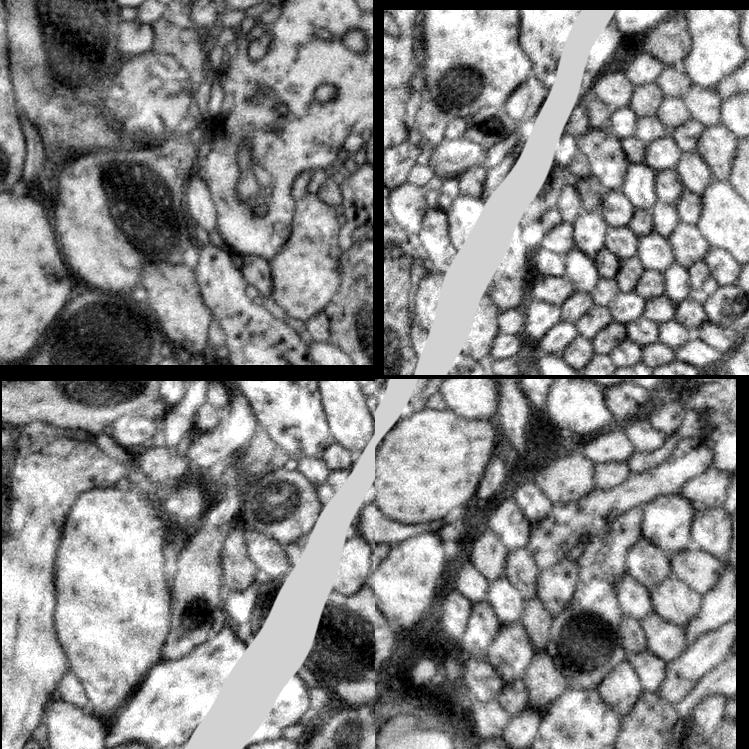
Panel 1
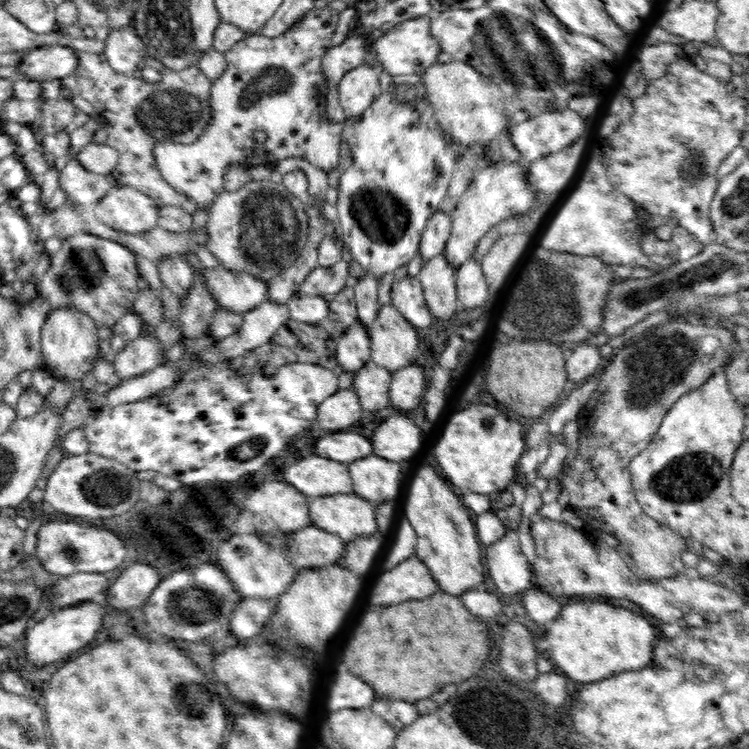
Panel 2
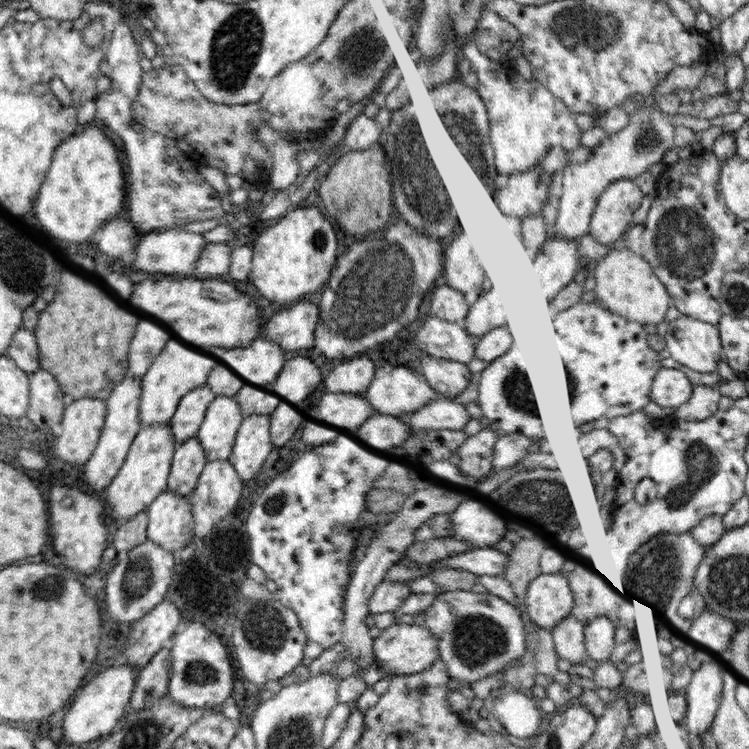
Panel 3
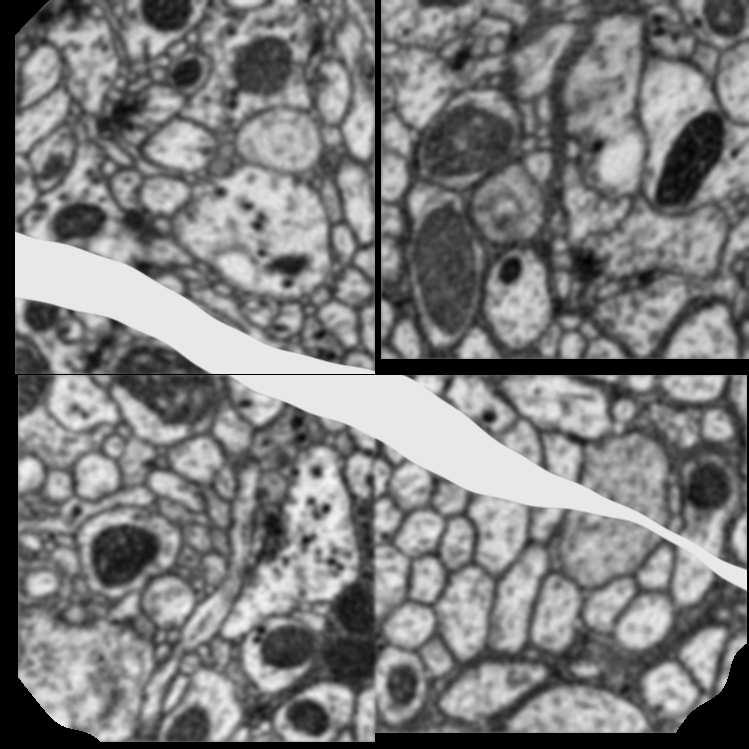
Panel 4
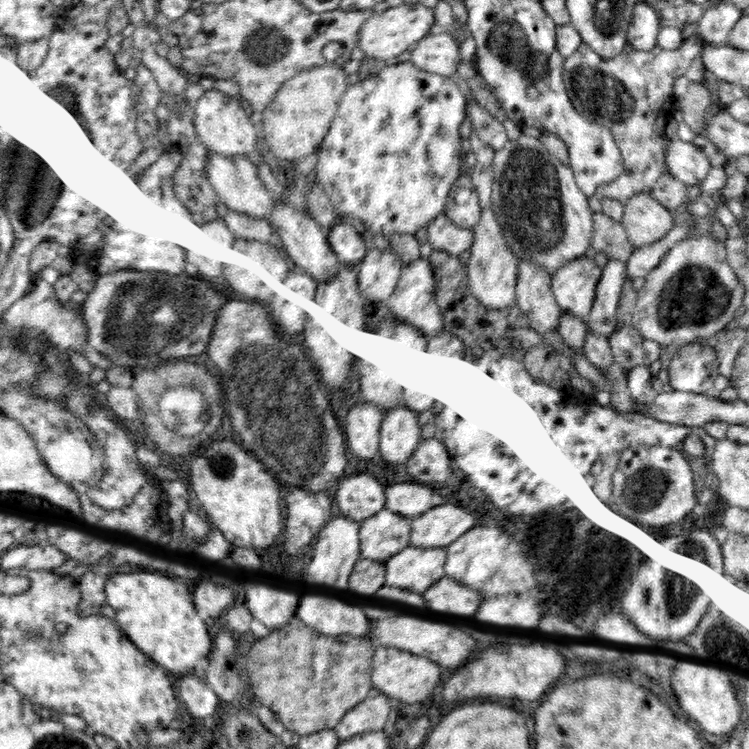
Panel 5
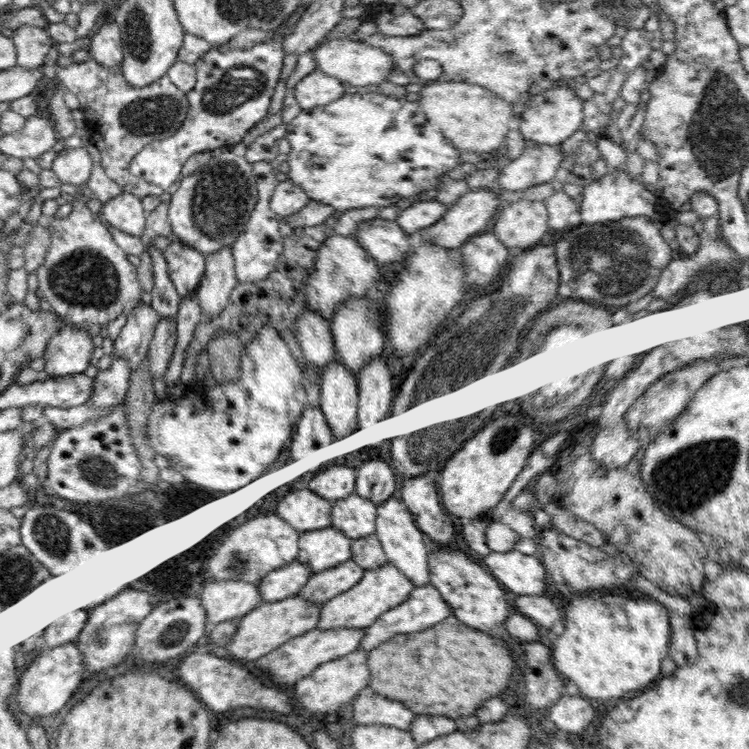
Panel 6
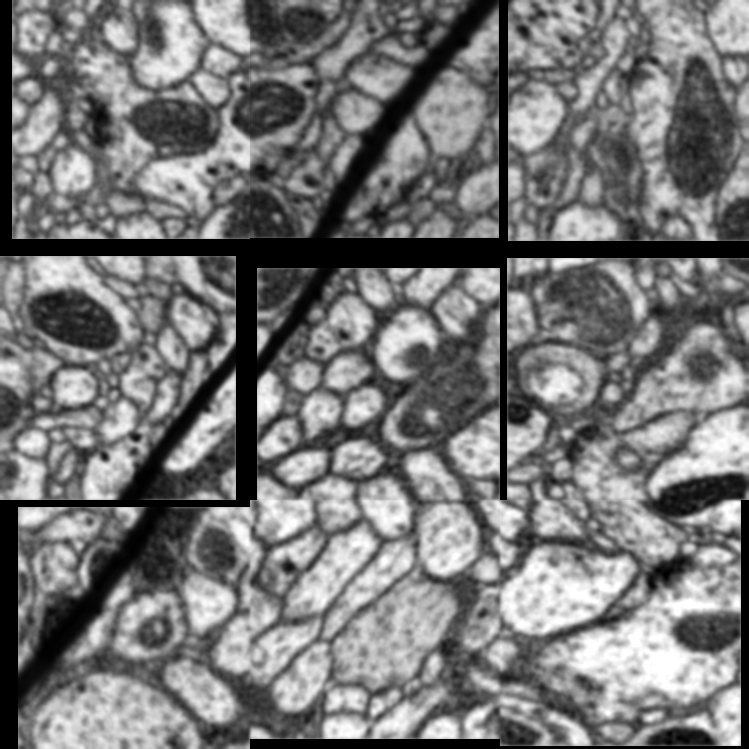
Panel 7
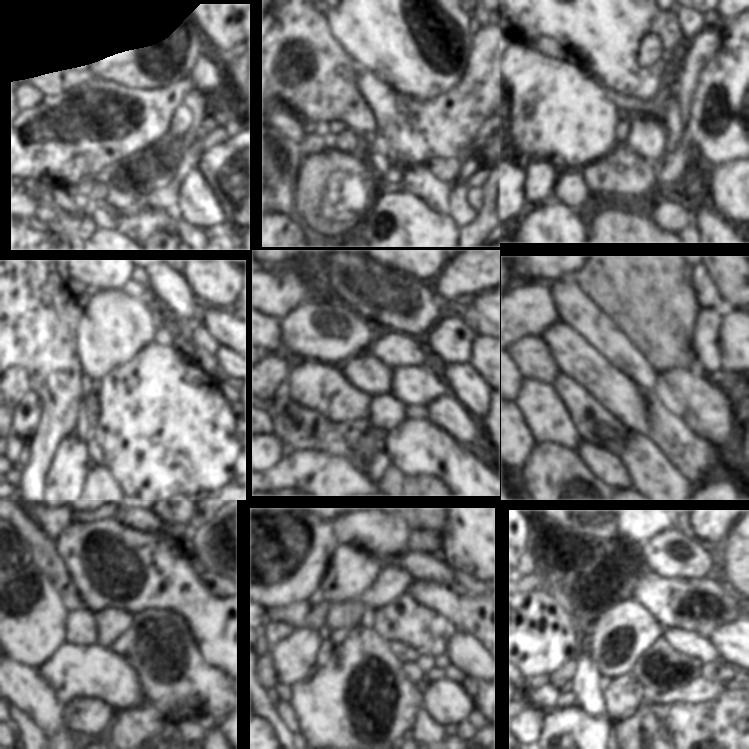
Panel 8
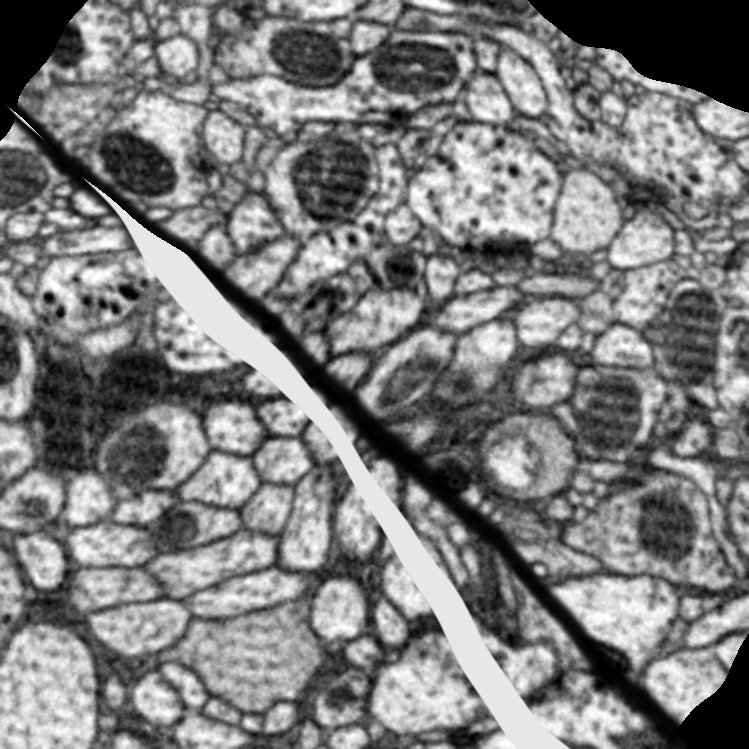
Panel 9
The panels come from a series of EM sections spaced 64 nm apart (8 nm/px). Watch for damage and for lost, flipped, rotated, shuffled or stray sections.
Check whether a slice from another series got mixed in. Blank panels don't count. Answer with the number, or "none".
1

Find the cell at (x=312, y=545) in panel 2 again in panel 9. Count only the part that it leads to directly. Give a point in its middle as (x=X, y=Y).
(x=143, y=510)

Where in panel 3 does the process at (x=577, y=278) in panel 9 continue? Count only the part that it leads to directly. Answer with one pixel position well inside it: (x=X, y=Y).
(x=642, y=145)

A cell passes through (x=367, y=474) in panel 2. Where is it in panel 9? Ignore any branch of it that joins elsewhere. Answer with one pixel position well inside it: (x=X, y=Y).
(x=282, y=460)

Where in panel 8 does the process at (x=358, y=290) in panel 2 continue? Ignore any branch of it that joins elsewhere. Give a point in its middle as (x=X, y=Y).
(x=323, y=386)

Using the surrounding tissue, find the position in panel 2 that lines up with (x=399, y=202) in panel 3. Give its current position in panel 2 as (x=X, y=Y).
(x=512, y=329)

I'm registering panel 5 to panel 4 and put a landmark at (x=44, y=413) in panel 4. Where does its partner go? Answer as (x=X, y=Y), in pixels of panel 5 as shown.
(x=618, y=132)

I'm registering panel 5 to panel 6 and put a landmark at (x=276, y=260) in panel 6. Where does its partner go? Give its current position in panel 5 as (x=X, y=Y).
(x=474, y=288)

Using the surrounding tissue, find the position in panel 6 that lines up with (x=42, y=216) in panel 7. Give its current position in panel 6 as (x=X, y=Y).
(x=42, y=205)

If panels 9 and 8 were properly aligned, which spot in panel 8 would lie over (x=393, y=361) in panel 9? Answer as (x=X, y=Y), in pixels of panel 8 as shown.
(x=338, y=350)

